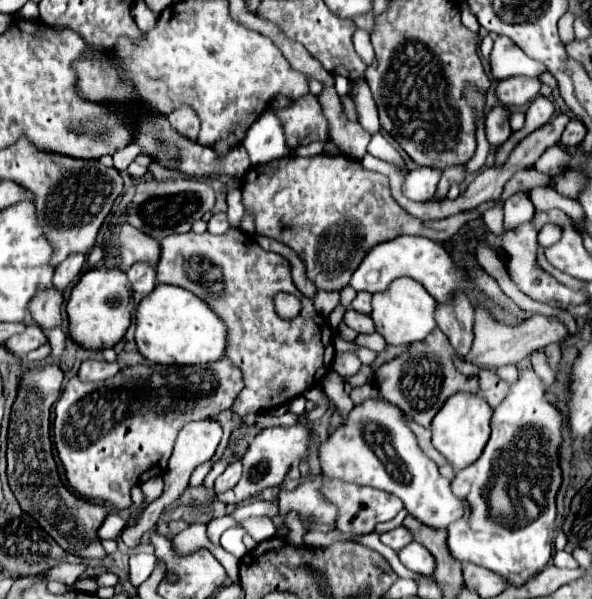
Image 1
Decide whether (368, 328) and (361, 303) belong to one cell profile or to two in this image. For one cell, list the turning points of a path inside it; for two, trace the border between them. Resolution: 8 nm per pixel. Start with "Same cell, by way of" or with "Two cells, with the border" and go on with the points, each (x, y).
Two cells, with the border (349, 307), (353, 308), (356, 312), (361, 312), (362, 314), (370, 315)

